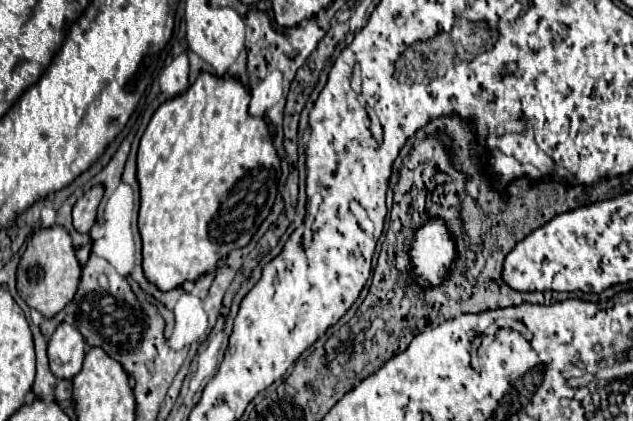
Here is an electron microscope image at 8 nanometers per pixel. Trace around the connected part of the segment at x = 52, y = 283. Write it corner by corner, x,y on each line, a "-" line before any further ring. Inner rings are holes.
63,226
39,228
31,236
31,244
23,252
17,266
17,290
29,308
39,310
45,318
61,312
75,296
81,278
81,264
75,256
75,248
69,232

